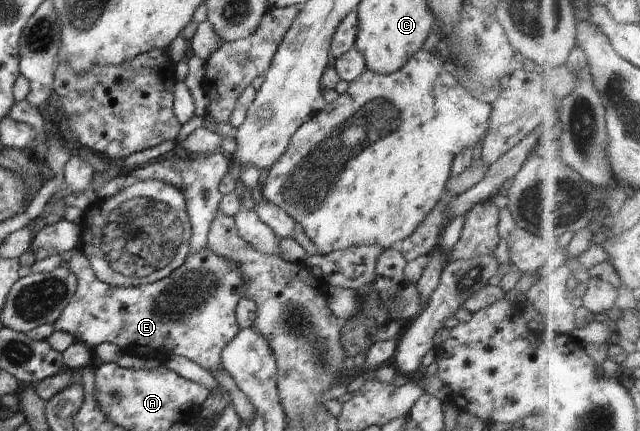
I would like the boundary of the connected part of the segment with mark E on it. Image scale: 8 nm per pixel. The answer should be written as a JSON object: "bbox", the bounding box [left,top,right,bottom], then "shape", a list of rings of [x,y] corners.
{"bbox":[54,247,246,372],"shape":[[[209,247],[198,250],[196,254],[190,252],[182,267],[176,268],[167,278],[136,287],[112,287],[98,281],[90,267],[88,258],[82,250],[75,249],[68,261],[68,266],[77,279],[77,290],[74,297],[56,322],[54,328],[58,331],[72,334],[76,341],[94,349],[103,343],[113,343],[126,355],[139,357],[164,358],[180,356],[192,360],[208,372],[222,372],[220,354],[230,344],[232,338],[240,332],[236,318],[236,307],[246,296],[246,286],[240,276],[238,264],[228,262],[226,258],[214,254]]]}

